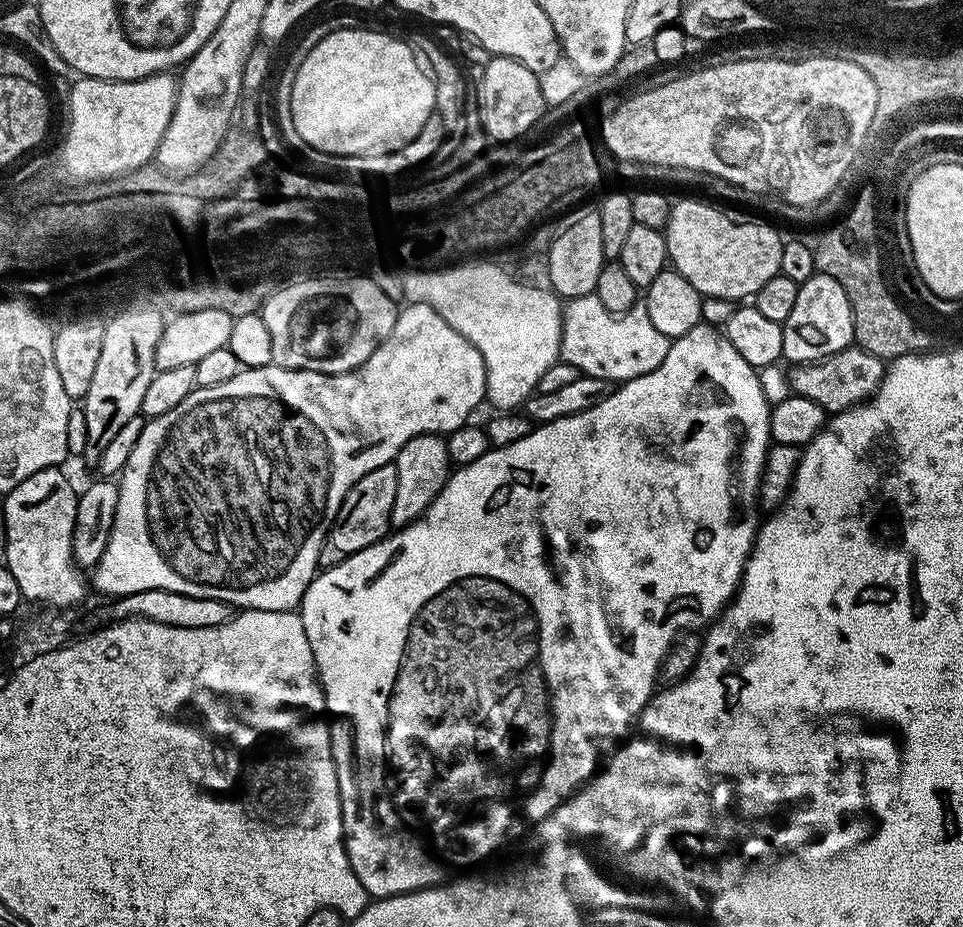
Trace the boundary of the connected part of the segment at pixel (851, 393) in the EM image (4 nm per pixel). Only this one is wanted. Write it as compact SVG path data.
M849 346L824 360L798 364L791 370L788 384L792 388L789 389L797 396L810 398L810 402L818 402L825 413L835 414L871 398L884 380L886 364L859 346Z

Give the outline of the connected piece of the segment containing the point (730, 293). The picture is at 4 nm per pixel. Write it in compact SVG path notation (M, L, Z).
M688 198L692 200L676 200L672 205L672 213L668 216L666 229L667 259L671 267L694 290L700 292L701 297L713 296L714 298L726 298L733 302L744 302L747 298L755 297L762 285L770 282L770 278L780 275L780 263L782 262L782 246L784 240L768 224L759 224L756 220L731 220L720 207L712 202L705 202L700 198Z

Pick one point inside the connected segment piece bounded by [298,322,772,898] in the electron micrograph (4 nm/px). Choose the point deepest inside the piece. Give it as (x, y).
(475, 664)

